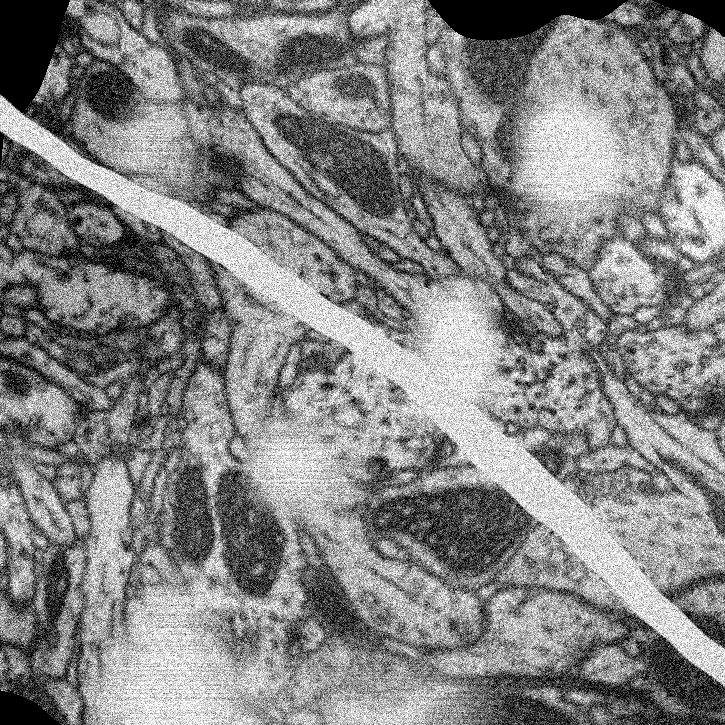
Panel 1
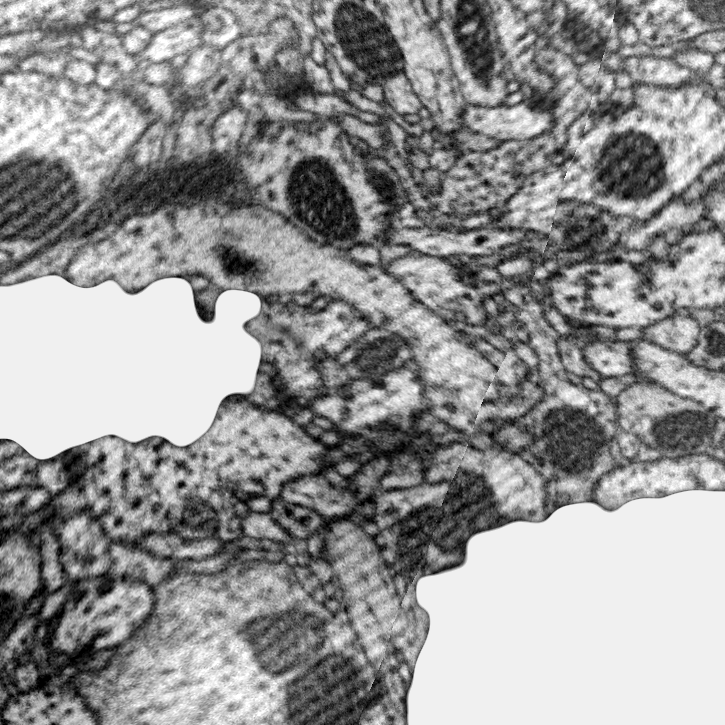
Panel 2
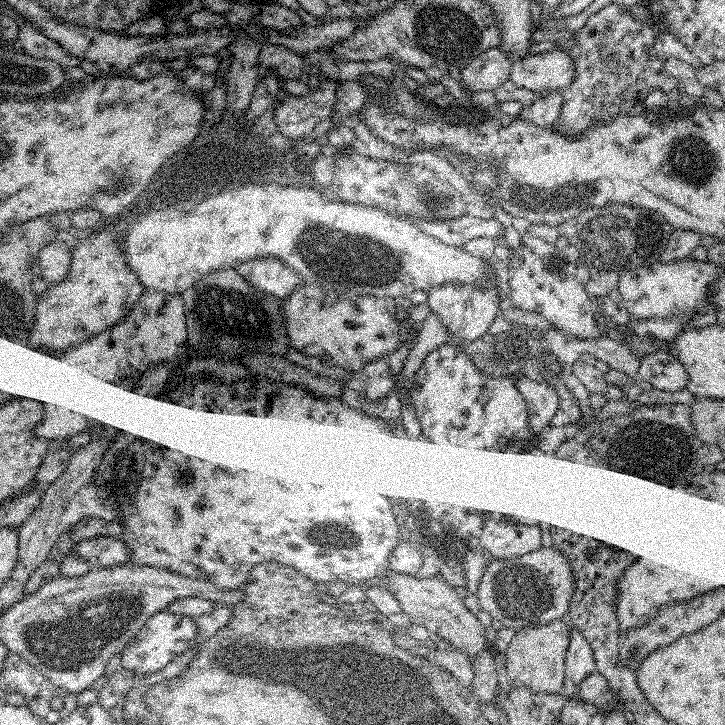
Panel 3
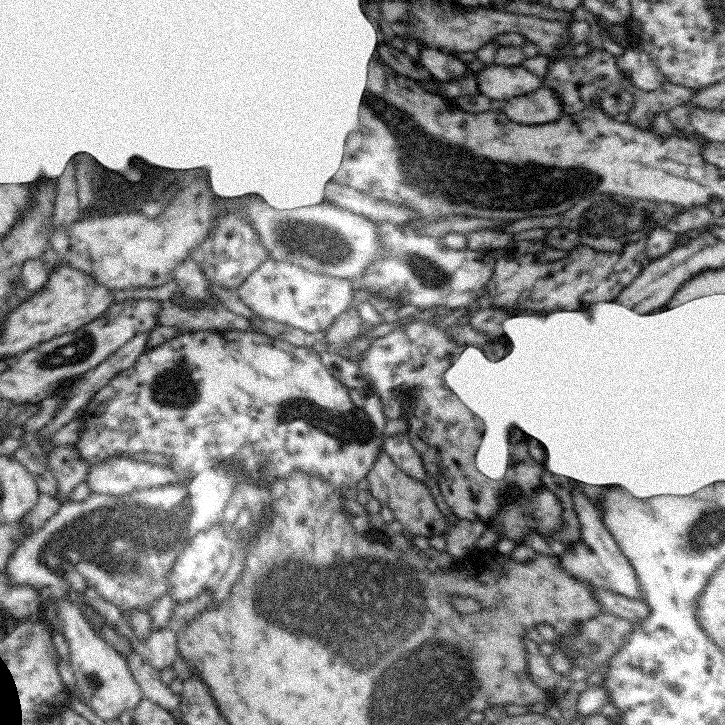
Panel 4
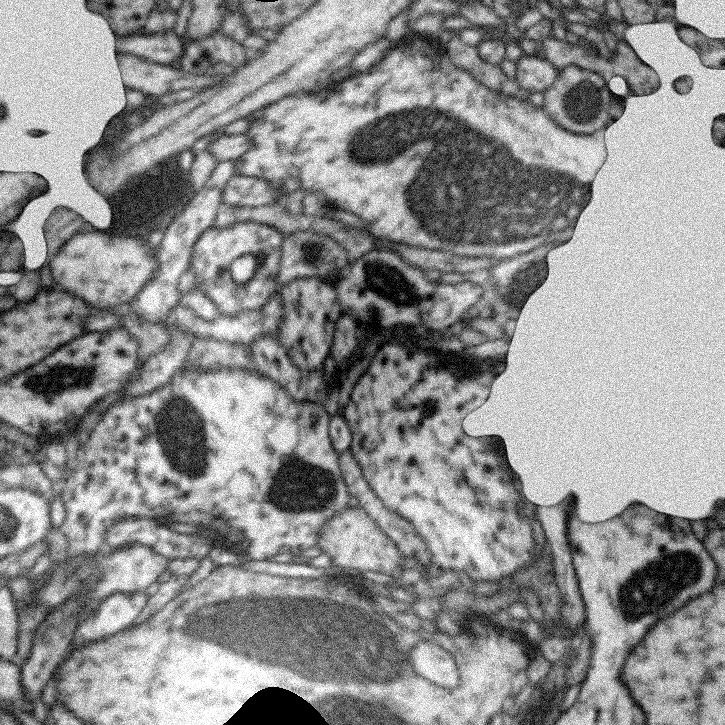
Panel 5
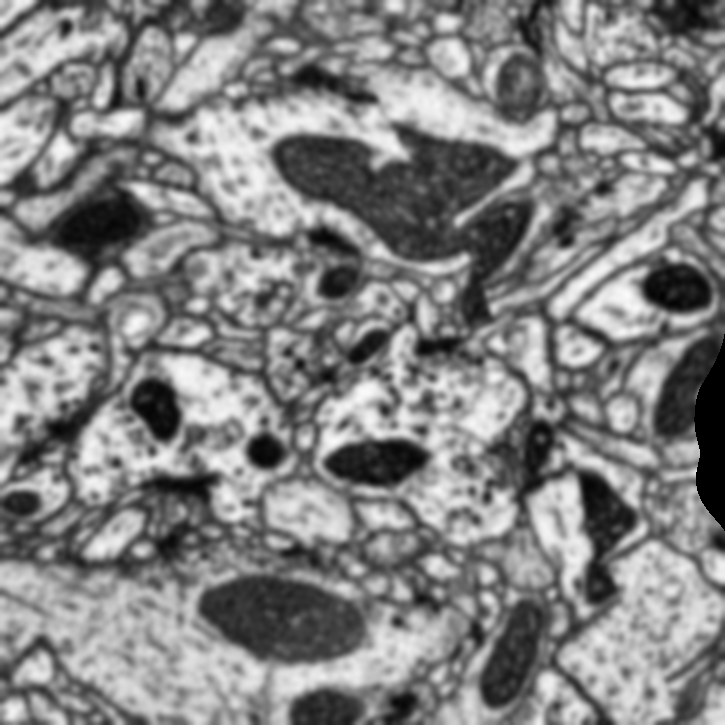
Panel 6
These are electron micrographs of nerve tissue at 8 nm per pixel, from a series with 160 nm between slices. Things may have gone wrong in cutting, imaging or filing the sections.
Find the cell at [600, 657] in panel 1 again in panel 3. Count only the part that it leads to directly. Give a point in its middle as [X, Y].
[56, 260]

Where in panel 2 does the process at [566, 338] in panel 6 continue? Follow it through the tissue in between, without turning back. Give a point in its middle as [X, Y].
[612, 359]

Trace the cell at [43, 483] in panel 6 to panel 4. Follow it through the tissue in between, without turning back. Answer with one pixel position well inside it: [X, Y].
[1, 492]

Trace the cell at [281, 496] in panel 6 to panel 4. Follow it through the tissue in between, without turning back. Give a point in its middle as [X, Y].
[413, 504]

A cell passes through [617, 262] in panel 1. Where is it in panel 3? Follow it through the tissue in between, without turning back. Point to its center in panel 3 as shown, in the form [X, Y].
[165, 637]

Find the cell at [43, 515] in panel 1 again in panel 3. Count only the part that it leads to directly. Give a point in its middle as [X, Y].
[556, 71]

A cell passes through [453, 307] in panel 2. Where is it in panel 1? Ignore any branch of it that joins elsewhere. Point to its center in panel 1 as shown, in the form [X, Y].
[230, 533]

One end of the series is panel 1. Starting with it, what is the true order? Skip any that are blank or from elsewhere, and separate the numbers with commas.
1, 2, 3, 4, 5, 6

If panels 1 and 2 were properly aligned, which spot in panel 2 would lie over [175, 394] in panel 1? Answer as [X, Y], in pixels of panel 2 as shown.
[453, 269]

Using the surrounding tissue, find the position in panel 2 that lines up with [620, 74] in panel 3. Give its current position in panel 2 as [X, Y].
[546, 123]

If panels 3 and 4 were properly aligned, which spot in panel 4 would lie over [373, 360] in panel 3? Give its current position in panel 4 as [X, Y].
[335, 332]

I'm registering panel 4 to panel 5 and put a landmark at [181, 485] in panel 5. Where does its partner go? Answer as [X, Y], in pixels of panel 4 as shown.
[177, 416]

